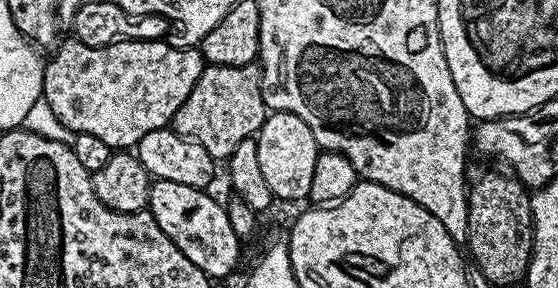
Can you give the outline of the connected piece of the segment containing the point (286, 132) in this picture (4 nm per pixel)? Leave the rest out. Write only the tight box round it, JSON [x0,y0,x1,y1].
[254,111,322,201]

